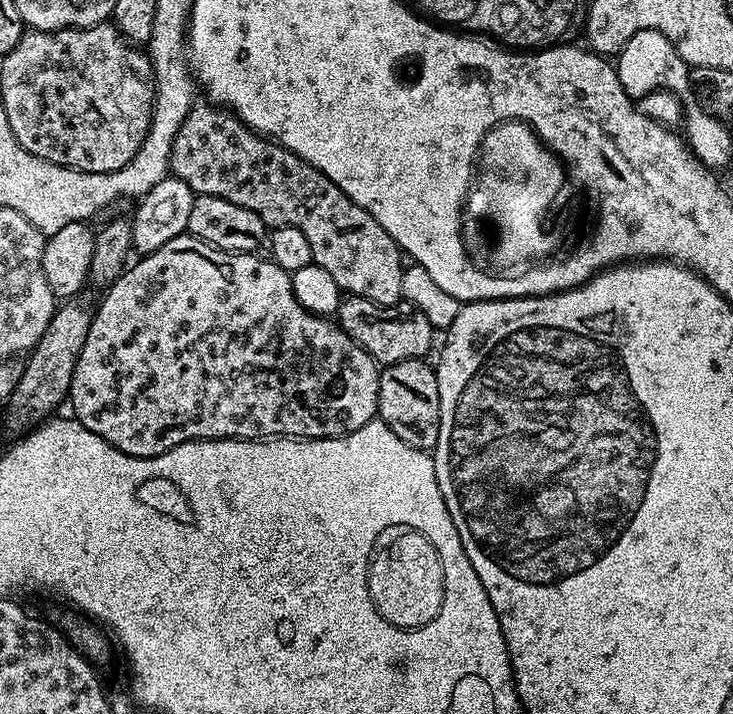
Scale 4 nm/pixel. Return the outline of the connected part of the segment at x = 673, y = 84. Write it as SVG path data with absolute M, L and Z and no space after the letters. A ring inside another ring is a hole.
M640 30L626 42L623 50L617 53L614 67L622 88L633 100L641 100L656 90L666 90L675 95L682 104L685 139L692 141L695 107L699 104L699 99L696 97L690 66L674 50L673 44L664 34L656 30Z

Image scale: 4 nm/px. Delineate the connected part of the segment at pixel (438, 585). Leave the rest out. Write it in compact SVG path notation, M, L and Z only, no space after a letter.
M402 524L385 528L376 539L376 545L372 547L372 558L368 561L368 592L376 604L376 613L395 628L421 628L422 625L430 623L438 610L442 610L444 597L444 575L438 550L434 550L428 538L418 530L406 528Z

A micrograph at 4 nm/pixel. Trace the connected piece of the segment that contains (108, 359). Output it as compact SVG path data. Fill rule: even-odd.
M183 234L170 239L152 253L141 255L136 265L133 263L125 267L124 273L103 293L104 301L95 305L90 334L86 334L86 346L82 346L78 366L74 366L70 405L71 415L77 422L126 454L157 456L188 440L321 440L331 436L349 436L354 430L366 426L366 422L377 419L381 365L369 352L362 350L354 338L347 336L339 323L306 311L298 298L294 298L290 273L282 270L282 266L275 264L271 258L261 256L250 252L224 252Z

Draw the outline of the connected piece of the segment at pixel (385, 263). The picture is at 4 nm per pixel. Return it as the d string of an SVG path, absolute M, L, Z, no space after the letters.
M211 102L203 103L193 103L174 138L170 154L171 175L186 182L196 196L226 198L226 202L234 202L234 206L246 206L246 210L254 210L254 214L258 214L258 218L262 218L269 229L294 226L302 230L302 234L306 234L306 239L310 241L312 263L322 266L322 270L334 278L341 293L361 296L385 306L401 303L402 274L406 264L394 238L390 238L390 234L378 226L378 218L362 210L362 206L358 206L338 185L330 182L322 170L310 166L298 158L298 154L286 150L275 140L253 132L235 112Z

